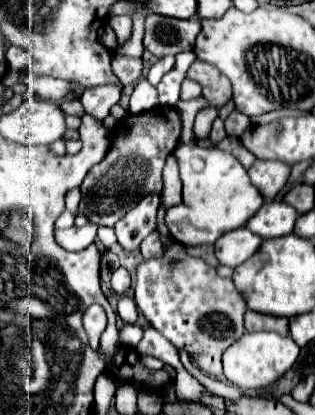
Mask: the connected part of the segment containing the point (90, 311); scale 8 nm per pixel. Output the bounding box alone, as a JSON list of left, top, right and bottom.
[82,304,107,349]

